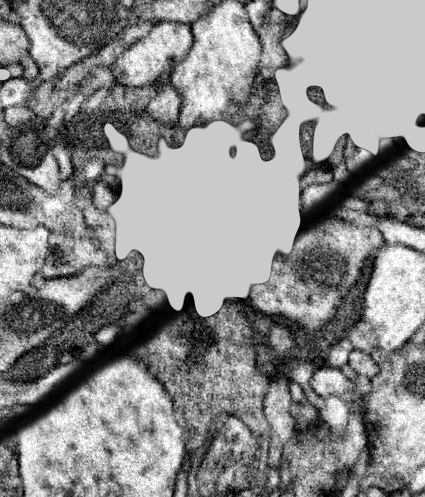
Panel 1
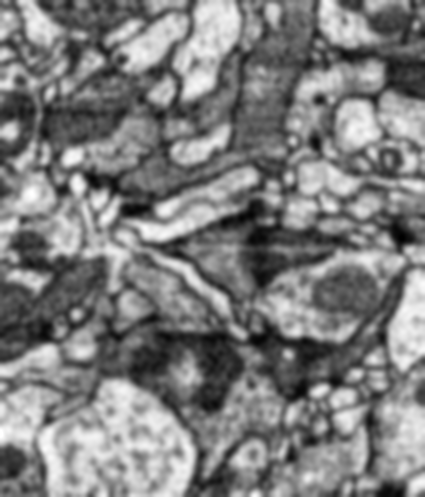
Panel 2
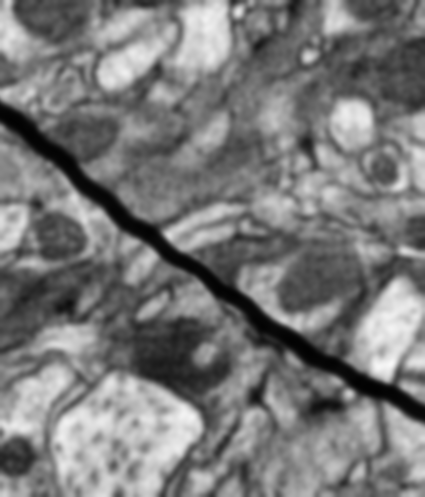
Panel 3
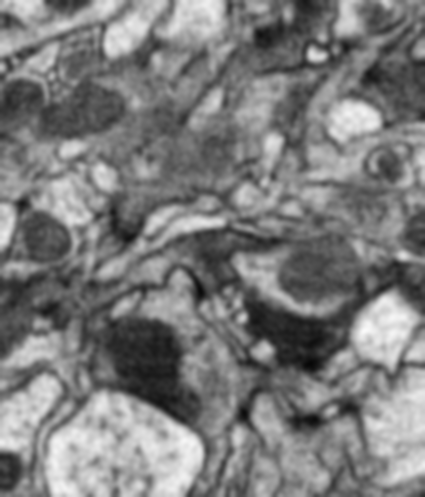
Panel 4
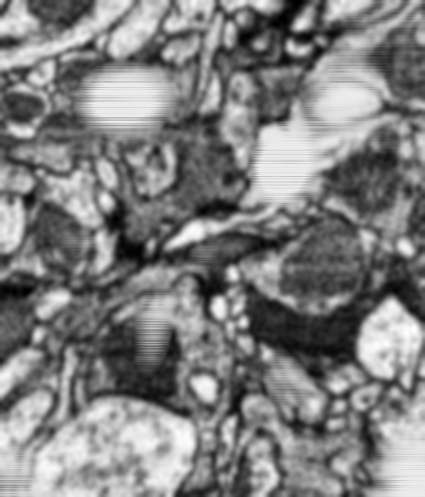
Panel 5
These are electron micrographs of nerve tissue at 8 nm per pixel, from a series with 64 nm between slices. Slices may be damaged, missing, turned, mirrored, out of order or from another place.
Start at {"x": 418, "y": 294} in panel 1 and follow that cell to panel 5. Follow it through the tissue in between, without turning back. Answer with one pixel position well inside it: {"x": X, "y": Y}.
{"x": 393, "y": 338}

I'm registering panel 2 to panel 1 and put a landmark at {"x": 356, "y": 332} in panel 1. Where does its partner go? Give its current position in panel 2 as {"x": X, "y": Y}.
{"x": 377, "y": 351}

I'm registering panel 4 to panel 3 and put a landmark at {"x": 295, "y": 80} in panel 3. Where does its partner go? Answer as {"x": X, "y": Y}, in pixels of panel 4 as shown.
{"x": 297, "y": 76}

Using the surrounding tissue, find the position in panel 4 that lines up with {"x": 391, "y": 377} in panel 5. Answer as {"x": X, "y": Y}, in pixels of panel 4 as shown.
{"x": 374, "y": 363}

